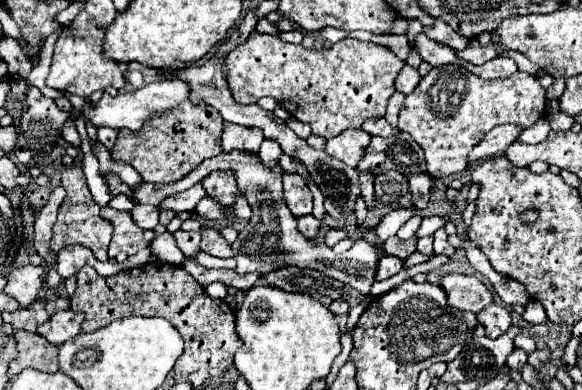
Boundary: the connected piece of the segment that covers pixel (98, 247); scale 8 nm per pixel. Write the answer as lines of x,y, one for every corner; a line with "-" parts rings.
77,165
65,167
63,173
61,173
61,185
63,185
63,189
67,191
67,195
65,195
61,207
59,207
57,221
55,221
55,225
53,225
51,249
57,253
57,251
61,251
65,245
79,243
79,245
91,249
93,255
95,255
99,261
107,261
107,259
109,259
107,247
109,247
109,239
111,239
113,227
109,227
109,223
105,223
105,219
99,217
99,209
101,209
101,207
93,201
89,189
87,189
85,175
83,175
81,167
77,167

